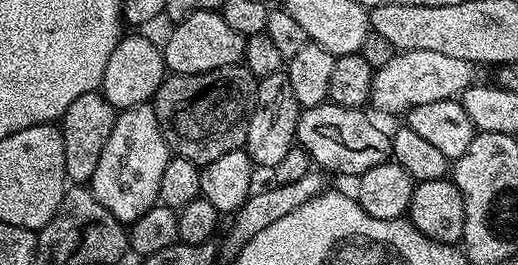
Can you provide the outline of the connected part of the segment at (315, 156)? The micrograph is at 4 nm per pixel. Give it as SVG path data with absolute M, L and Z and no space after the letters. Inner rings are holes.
M325 101L317 107L305 107L300 112L296 143L305 151L313 164L325 173L359 177L374 165L389 162L392 141L389 132L383 131L368 115L359 111L359 106Z

